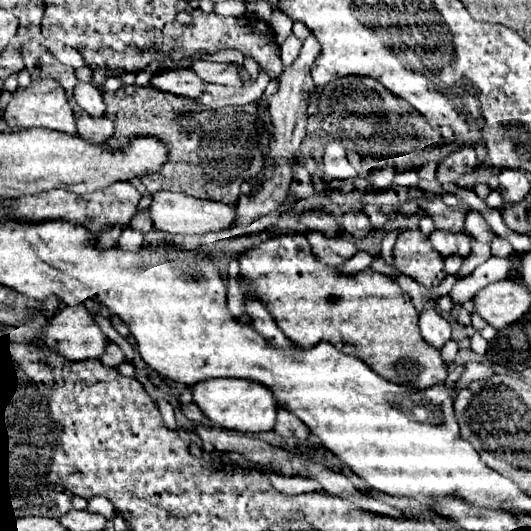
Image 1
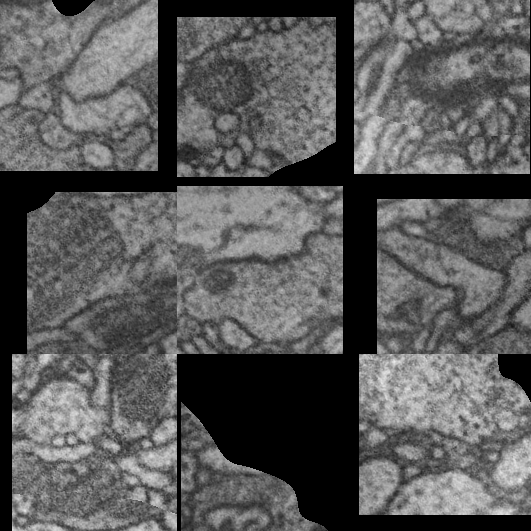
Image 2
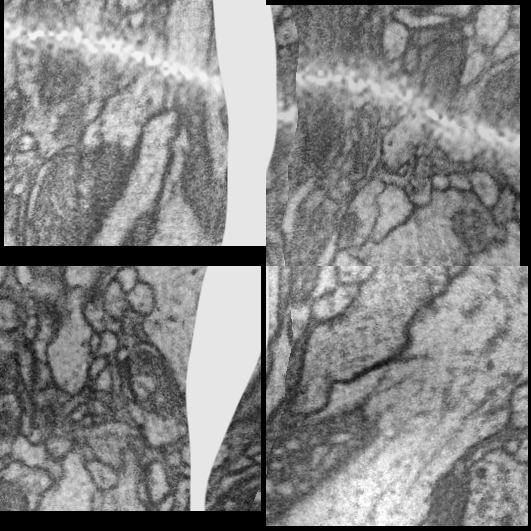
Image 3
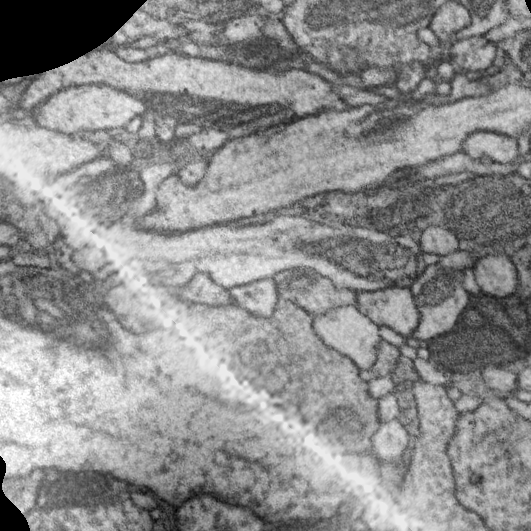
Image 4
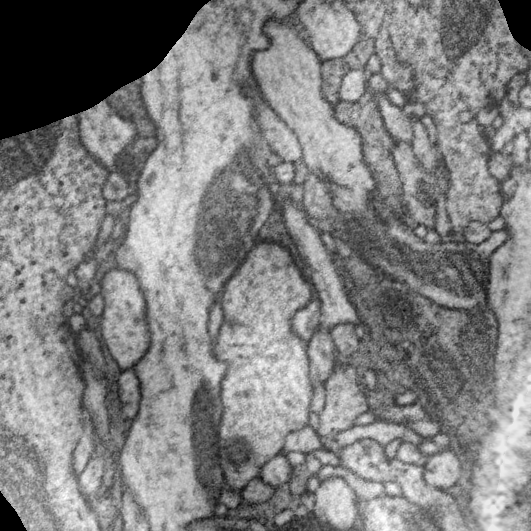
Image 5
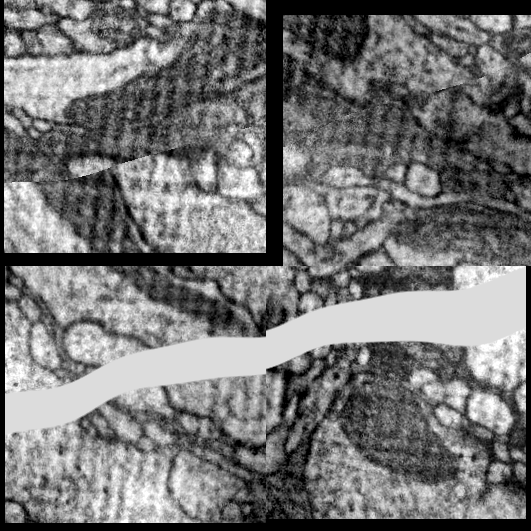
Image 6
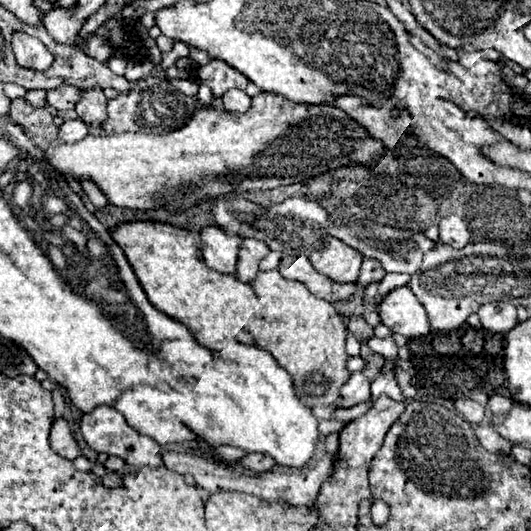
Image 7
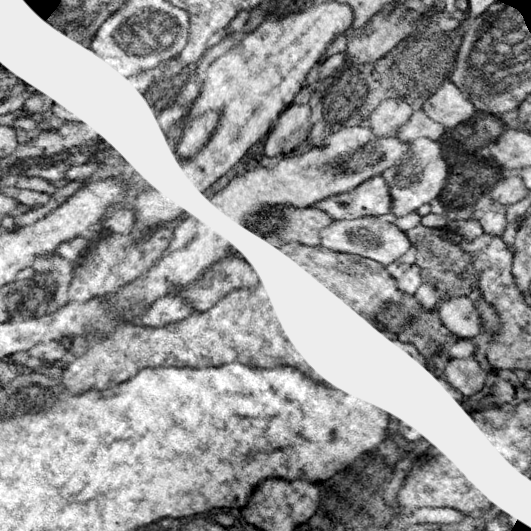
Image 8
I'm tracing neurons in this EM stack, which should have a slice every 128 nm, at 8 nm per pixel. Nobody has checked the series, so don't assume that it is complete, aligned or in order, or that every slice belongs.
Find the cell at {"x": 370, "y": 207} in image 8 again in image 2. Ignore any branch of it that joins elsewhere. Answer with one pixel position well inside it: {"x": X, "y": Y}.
{"x": 363, "y": 21}

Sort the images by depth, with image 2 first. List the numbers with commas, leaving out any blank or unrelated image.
2, 1, 5, 6, 7, 3, 4, 8

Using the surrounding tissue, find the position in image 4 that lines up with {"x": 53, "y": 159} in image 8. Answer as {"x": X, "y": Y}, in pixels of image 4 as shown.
{"x": 172, "y": 99}

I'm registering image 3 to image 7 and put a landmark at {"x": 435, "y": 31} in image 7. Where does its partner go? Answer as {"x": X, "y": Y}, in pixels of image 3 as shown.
{"x": 80, "y": 97}

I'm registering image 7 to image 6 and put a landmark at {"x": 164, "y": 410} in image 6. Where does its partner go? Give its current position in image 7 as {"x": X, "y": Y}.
{"x": 202, "y": 439}

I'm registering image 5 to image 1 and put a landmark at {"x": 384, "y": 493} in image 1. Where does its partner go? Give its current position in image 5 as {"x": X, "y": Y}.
{"x": 116, "y": 495}

